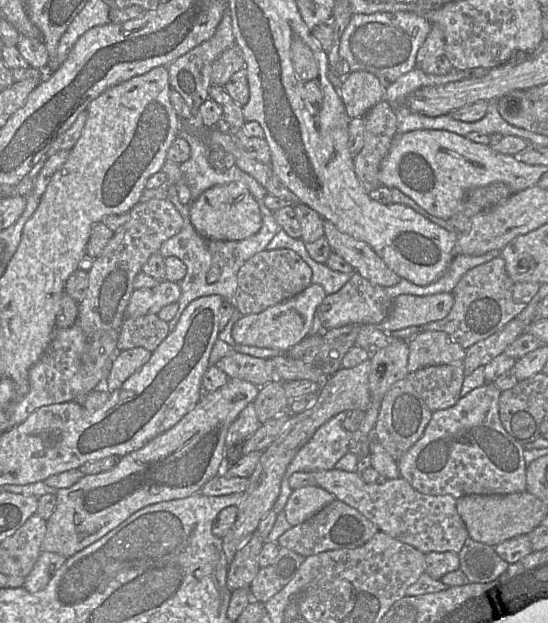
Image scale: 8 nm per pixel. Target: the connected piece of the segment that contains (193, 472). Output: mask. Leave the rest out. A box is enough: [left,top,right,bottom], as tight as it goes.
[41,378,259,558]

